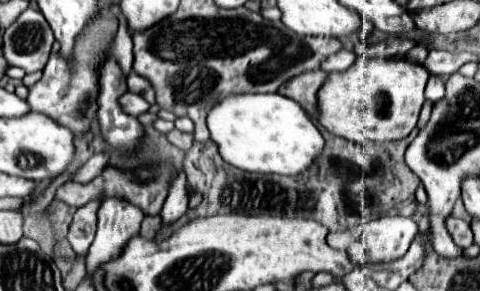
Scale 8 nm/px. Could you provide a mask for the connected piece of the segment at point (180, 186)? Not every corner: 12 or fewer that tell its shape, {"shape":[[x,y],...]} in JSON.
{"shape":[[185,171],[169,187],[161,209],[165,225],[177,221],[189,207]]}

